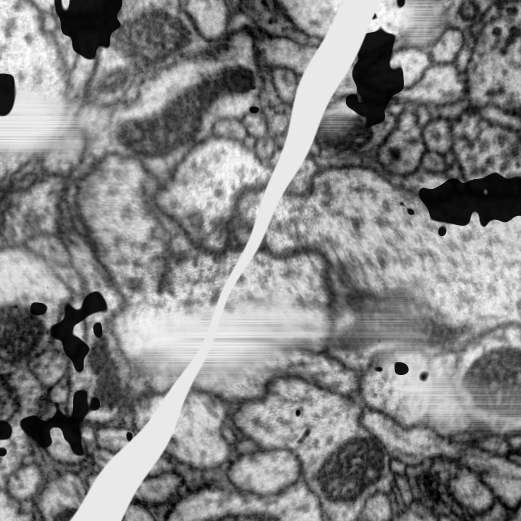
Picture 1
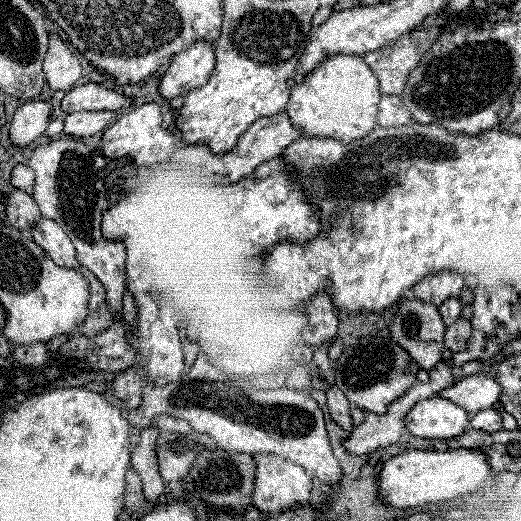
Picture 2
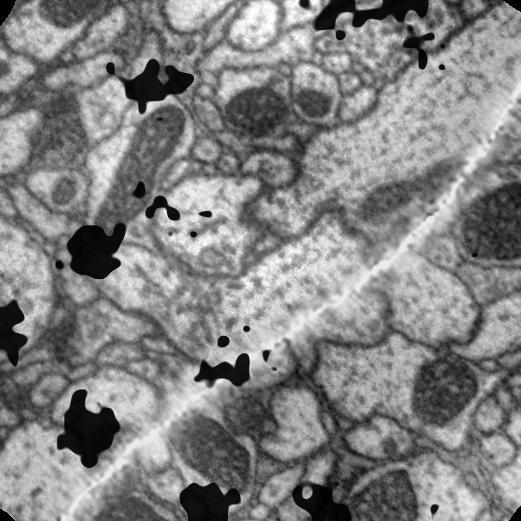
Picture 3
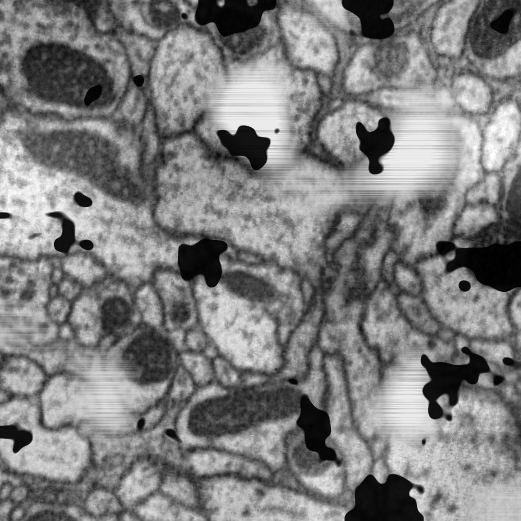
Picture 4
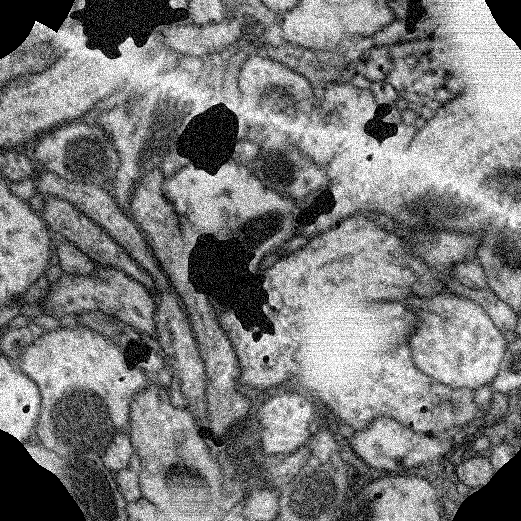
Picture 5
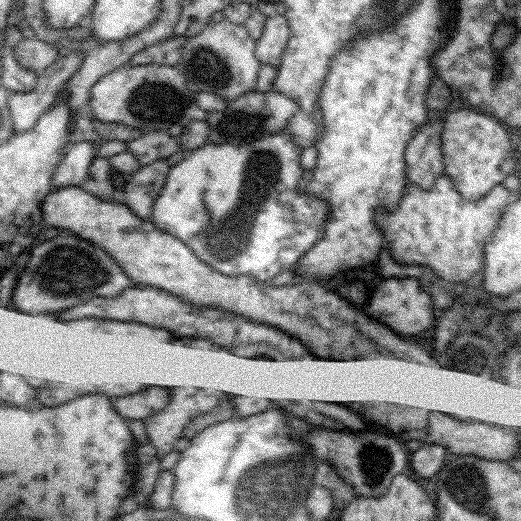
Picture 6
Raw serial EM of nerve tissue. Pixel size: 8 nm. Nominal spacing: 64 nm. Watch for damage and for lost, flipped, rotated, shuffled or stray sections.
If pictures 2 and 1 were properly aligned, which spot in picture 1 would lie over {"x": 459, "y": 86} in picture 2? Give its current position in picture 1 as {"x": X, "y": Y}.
{"x": 504, "y": 380}

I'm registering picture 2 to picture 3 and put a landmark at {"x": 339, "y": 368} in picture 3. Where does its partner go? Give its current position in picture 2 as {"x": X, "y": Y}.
{"x": 219, "y": 128}

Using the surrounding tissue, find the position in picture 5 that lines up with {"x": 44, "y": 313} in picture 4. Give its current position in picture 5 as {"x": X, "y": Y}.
{"x": 387, "y": 78}

